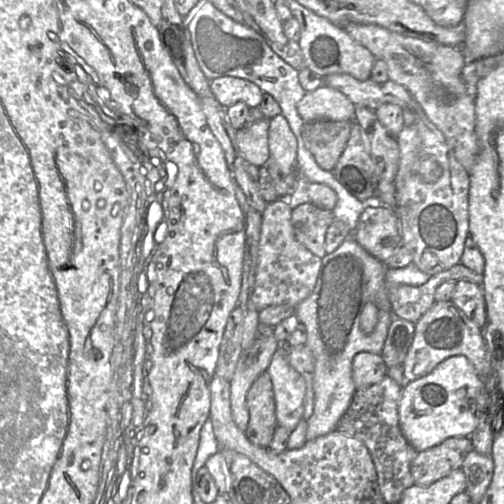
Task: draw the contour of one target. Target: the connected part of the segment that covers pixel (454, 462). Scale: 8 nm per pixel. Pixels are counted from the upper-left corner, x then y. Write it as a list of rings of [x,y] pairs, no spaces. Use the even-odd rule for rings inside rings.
[[[450,437],[427,450],[418,451],[410,468],[414,484],[429,486],[462,468],[472,449],[470,437]]]

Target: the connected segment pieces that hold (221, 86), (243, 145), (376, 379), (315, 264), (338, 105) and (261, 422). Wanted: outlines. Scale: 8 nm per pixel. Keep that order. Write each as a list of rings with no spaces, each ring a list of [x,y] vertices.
[[[231,76],[210,80],[209,86],[212,95],[223,108],[237,102],[244,102],[249,108],[259,107],[264,94],[253,82]]]
[[[264,117],[254,123],[246,123],[236,131],[237,154],[257,167],[267,165],[270,161],[269,124],[270,119]]]
[[[359,352],[354,357],[352,365],[357,389],[379,383],[387,375],[388,367],[380,354]]]
[[[278,199],[267,204],[262,213],[258,265],[251,295],[251,303],[259,312],[274,305],[296,307],[312,293],[317,283],[322,258],[296,239],[291,226],[292,211],[286,199]]]
[[[322,85],[307,92],[298,102],[297,110],[304,122],[354,121],[356,105],[339,90]]]
[[[267,371],[259,375],[249,389],[247,407],[249,422],[244,432],[253,444],[268,447],[278,424],[273,384]]]

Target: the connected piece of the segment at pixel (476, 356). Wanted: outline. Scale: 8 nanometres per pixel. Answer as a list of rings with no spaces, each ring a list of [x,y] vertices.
[[[451,300],[435,302],[415,323],[413,342],[403,362],[406,383],[428,375],[439,363],[456,355],[465,356],[481,378],[492,373],[492,360],[486,349],[482,328],[467,318]]]

